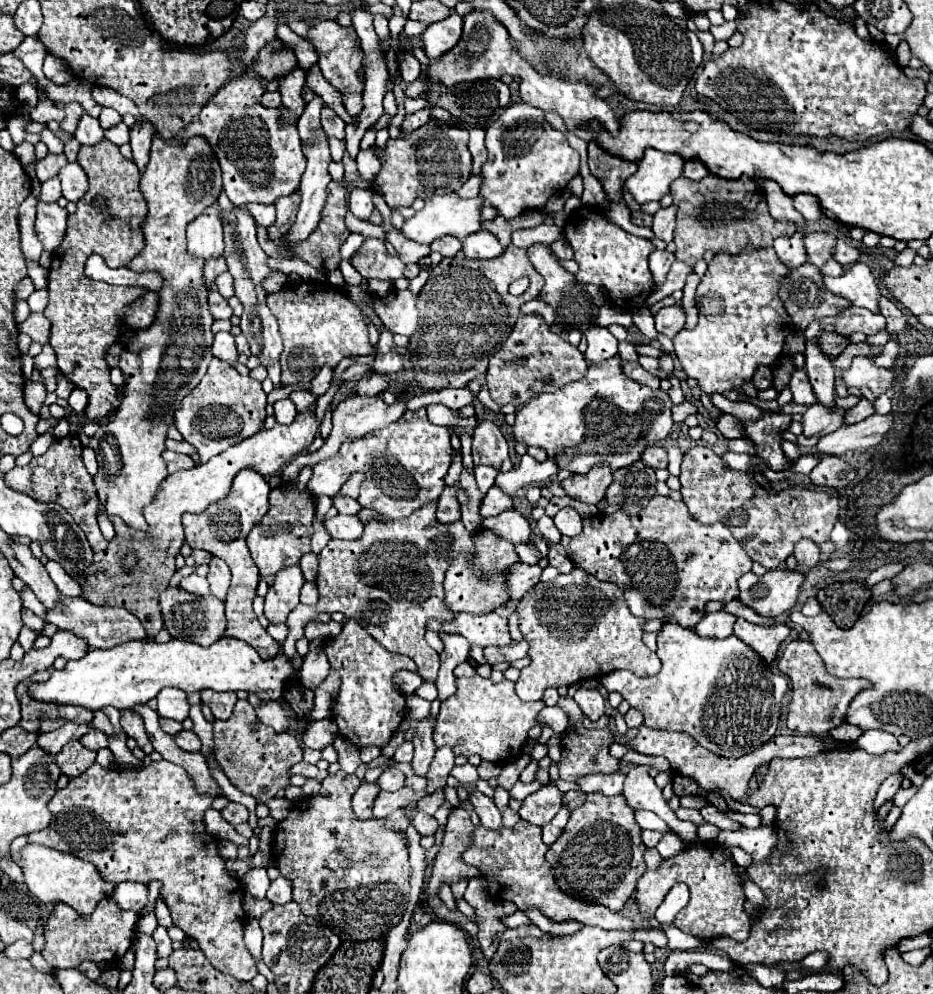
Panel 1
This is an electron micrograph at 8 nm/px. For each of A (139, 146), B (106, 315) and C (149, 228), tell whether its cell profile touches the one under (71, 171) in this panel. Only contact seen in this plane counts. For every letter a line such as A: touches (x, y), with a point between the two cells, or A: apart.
A: apart
B: touches (87, 179)
C: apart

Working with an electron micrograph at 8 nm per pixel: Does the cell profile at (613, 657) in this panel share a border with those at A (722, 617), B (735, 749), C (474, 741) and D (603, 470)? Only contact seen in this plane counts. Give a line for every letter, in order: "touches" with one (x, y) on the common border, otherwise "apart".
A: apart
B: touches (635, 673)
C: touches (523, 699)
D: apart

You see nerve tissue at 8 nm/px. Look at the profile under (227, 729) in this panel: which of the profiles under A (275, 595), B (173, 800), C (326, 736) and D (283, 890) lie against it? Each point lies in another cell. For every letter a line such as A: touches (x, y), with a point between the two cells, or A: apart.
A: apart
B: apart
C: touches (300, 741)
D: apart

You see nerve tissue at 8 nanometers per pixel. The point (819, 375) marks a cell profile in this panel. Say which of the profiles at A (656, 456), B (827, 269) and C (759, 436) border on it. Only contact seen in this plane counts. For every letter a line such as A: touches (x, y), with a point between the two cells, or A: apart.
A: apart
B: apart
C: apart

